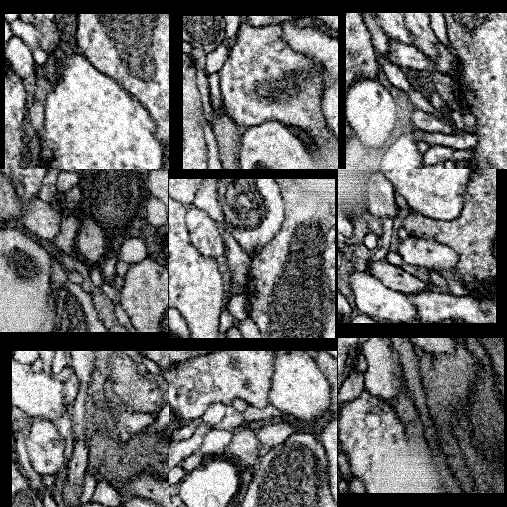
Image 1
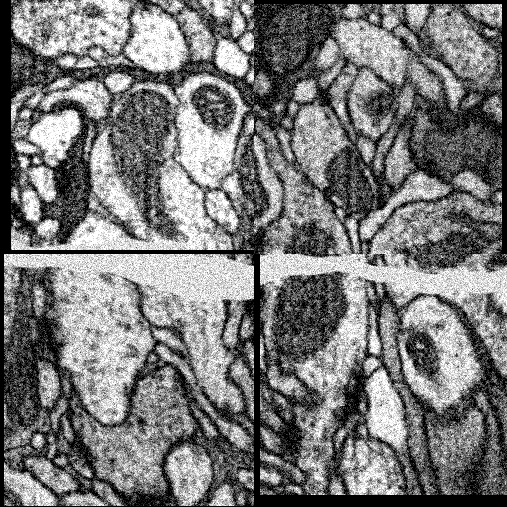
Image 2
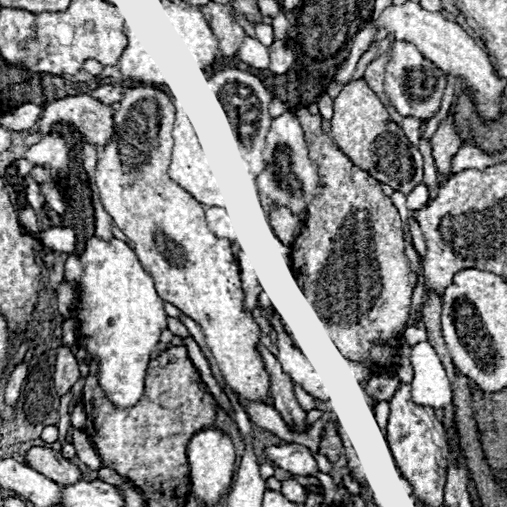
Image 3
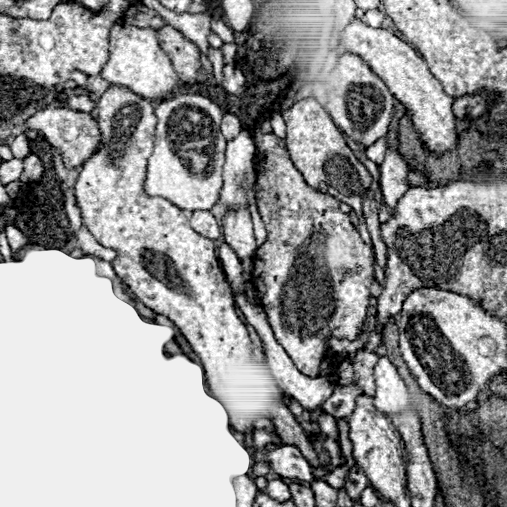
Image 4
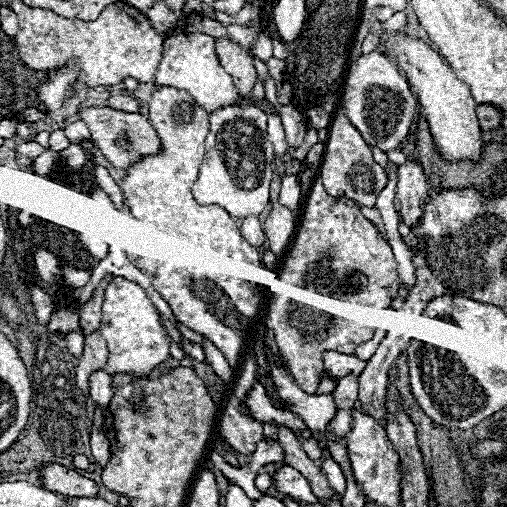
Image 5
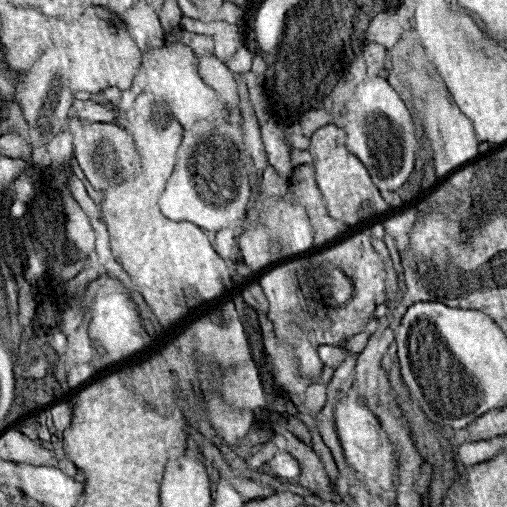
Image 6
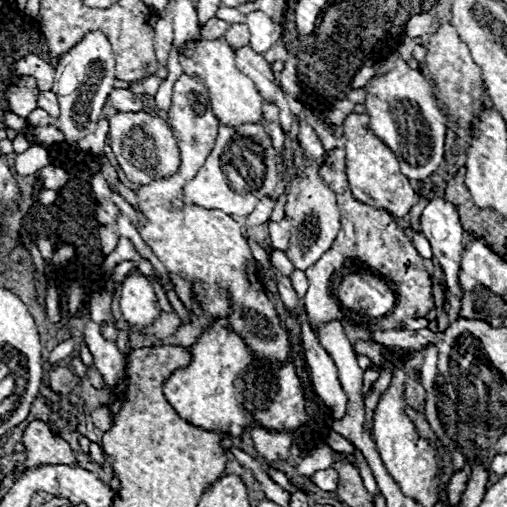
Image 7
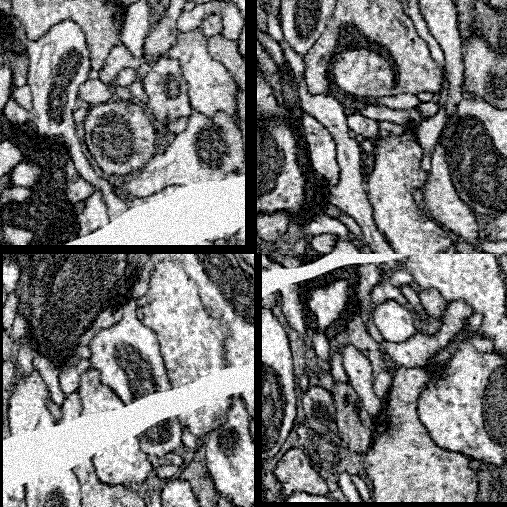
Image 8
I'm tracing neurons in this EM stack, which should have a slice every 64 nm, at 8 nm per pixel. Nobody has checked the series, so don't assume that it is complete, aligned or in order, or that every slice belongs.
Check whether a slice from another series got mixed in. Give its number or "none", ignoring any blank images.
none

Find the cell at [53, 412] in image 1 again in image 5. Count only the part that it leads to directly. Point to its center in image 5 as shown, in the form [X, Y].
[451, 111]

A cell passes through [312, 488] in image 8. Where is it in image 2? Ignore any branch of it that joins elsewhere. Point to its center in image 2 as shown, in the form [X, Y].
[58, 479]

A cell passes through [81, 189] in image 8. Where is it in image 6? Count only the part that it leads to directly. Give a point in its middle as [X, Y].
[103, 258]

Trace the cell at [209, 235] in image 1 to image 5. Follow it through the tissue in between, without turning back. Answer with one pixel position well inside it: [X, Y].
[252, 231]

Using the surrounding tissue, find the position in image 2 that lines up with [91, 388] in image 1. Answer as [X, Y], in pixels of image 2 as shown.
[422, 47]

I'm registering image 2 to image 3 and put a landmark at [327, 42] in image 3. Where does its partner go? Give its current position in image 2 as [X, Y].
[288, 57]

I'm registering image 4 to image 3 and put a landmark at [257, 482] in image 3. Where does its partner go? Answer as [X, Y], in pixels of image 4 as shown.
[247, 487]

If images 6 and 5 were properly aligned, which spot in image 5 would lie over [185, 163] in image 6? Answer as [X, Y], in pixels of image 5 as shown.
[215, 151]

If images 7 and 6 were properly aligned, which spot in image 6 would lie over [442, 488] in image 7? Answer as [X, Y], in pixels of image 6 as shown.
[407, 478]

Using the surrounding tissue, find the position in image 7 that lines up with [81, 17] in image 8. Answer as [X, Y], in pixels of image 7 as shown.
[108, 23]

